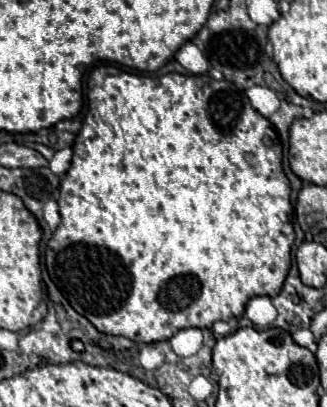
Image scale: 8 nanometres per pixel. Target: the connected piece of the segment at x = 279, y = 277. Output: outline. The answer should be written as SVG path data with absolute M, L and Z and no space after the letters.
M101 64L93 68L87 86L89 112L83 120L81 132L75 136L73 162L59 188L61 224L49 240L49 248L45 252L49 276L61 294L65 294L69 304L103 334L125 336L133 342L161 342L169 340L177 330L183 328L211 328L217 320L229 322L231 318L241 318L245 304L253 296L277 296L289 272L291 246L295 242L295 230L290 220L293 213L291 186L281 166L283 146L279 136L273 124L251 106L247 94L235 88L235 84L227 80L215 80L209 74L183 76L173 72L153 78L123 72L113 64Z

